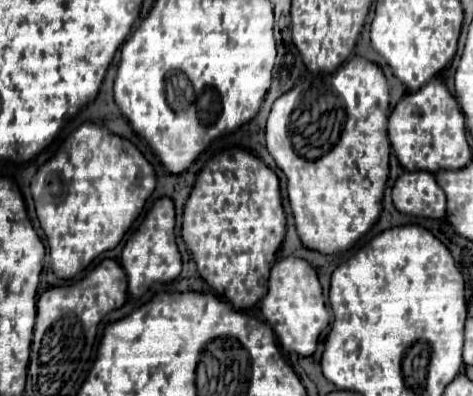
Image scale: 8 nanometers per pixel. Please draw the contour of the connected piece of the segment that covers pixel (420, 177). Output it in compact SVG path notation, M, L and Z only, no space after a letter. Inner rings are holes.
M412 171L398 177L392 189L392 201L400 213L414 217L442 219L446 211L444 191L436 185L434 175L426 171Z

